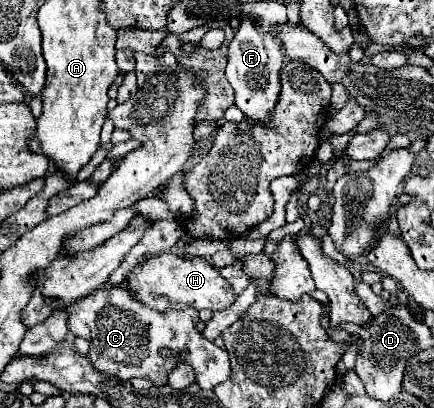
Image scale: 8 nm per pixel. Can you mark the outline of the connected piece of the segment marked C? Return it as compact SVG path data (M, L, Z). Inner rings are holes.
M126 283L118 287L96 289L88 297L66 307L70 313L70 331L76 337L90 341L90 361L94 369L100 373L116 375L122 381L130 381L134 377L150 379L156 387L167 384L168 371L176 365L176 357L182 357L184 363L194 367L198 387L214 389L218 383L230 377L230 361L226 349L216 347L208 341L198 329L198 311L188 307L184 311L154 311L140 301L128 289ZM170 349L172 359L166 359L160 351Z

